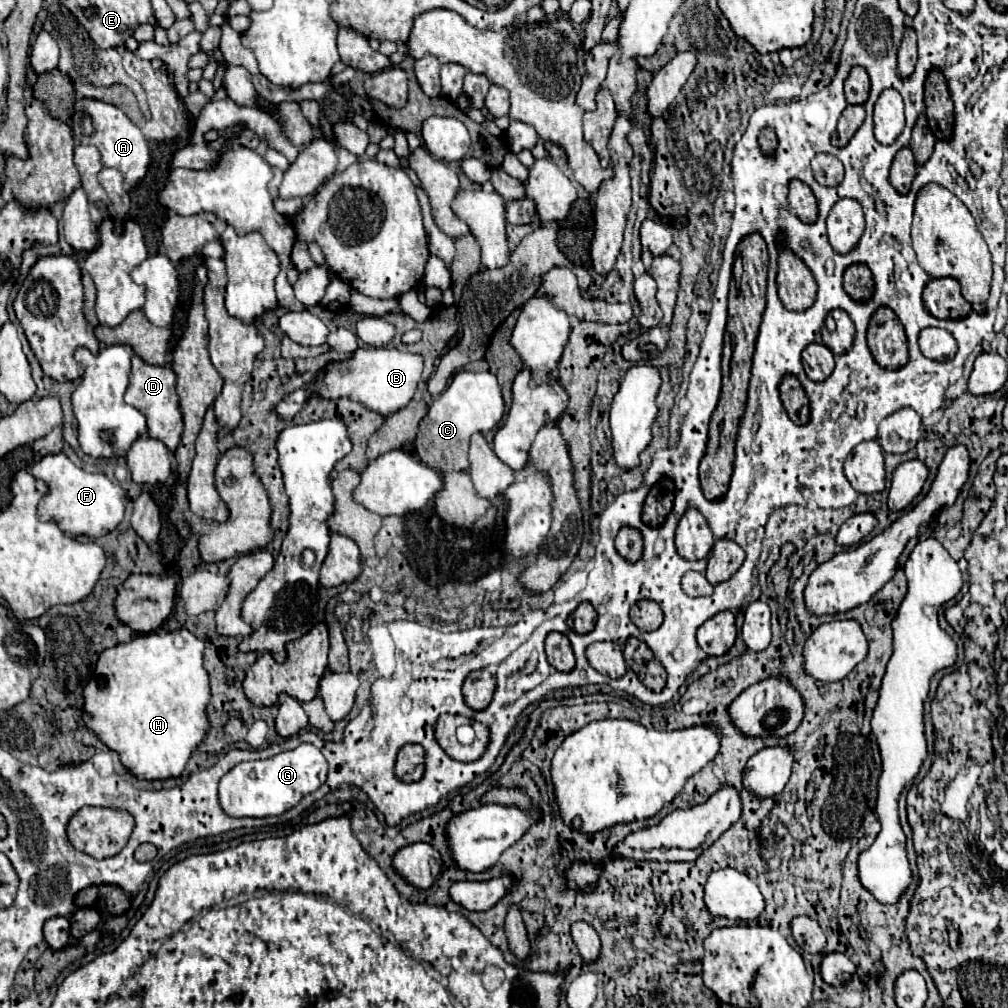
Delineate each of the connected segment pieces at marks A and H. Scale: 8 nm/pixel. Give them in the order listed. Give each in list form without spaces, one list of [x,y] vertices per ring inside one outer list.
[[[77,100],[75,114],[73,114],[73,136],[79,144],[91,144],[97,146],[101,152],[101,162],[107,168],[117,168],[125,176],[125,188],[135,188],[147,174],[151,166],[151,150],[149,142],[141,134],[141,130],[121,112],[117,106],[99,102],[99,100]]]
[[[161,627],[156,631],[149,632],[149,634],[139,634],[139,636],[135,636],[133,640],[129,640],[125,644],[117,644],[115,648],[103,650],[103,654],[99,656],[95,674],[87,682],[85,690],[83,690],[83,696],[85,696],[83,710],[89,714],[87,726],[101,738],[103,744],[107,744],[111,750],[119,752],[121,762],[137,778],[145,778],[145,780],[167,780],[169,776],[179,776],[185,770],[185,764],[187,764],[191,752],[201,744],[205,732],[209,730],[209,722],[207,722],[207,714],[205,714],[205,706],[209,702],[209,678],[207,678],[207,672],[203,668],[203,642],[199,638],[195,638],[191,632],[187,632],[185,628],[175,630],[175,632],[167,632]]]

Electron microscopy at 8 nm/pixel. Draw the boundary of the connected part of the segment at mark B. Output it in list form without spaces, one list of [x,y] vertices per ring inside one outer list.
[[[357,348],[357,352],[343,362],[333,362],[325,368],[323,376],[301,390],[295,390],[285,400],[277,404],[277,414],[285,420],[291,420],[307,402],[307,396],[311,392],[319,392],[325,398],[351,398],[369,410],[379,412],[381,416],[389,416],[397,412],[399,408],[407,406],[417,390],[417,382],[421,380],[423,372],[423,356],[413,352],[403,352],[397,348]]]

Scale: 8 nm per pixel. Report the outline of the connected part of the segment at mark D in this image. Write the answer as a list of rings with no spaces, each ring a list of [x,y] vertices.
[[[139,356],[133,358],[133,368],[129,376],[129,388],[125,392],[125,402],[135,406],[147,418],[147,432],[151,438],[161,440],[171,452],[177,450],[183,432],[183,420],[179,412],[179,398],[175,394],[175,374],[165,366],[145,364]]]

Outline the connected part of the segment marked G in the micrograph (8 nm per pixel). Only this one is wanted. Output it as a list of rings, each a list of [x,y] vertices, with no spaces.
[[[313,744],[281,752],[267,760],[241,762],[219,782],[219,802],[229,816],[279,816],[293,808],[303,796],[315,792],[327,778],[327,760]]]

